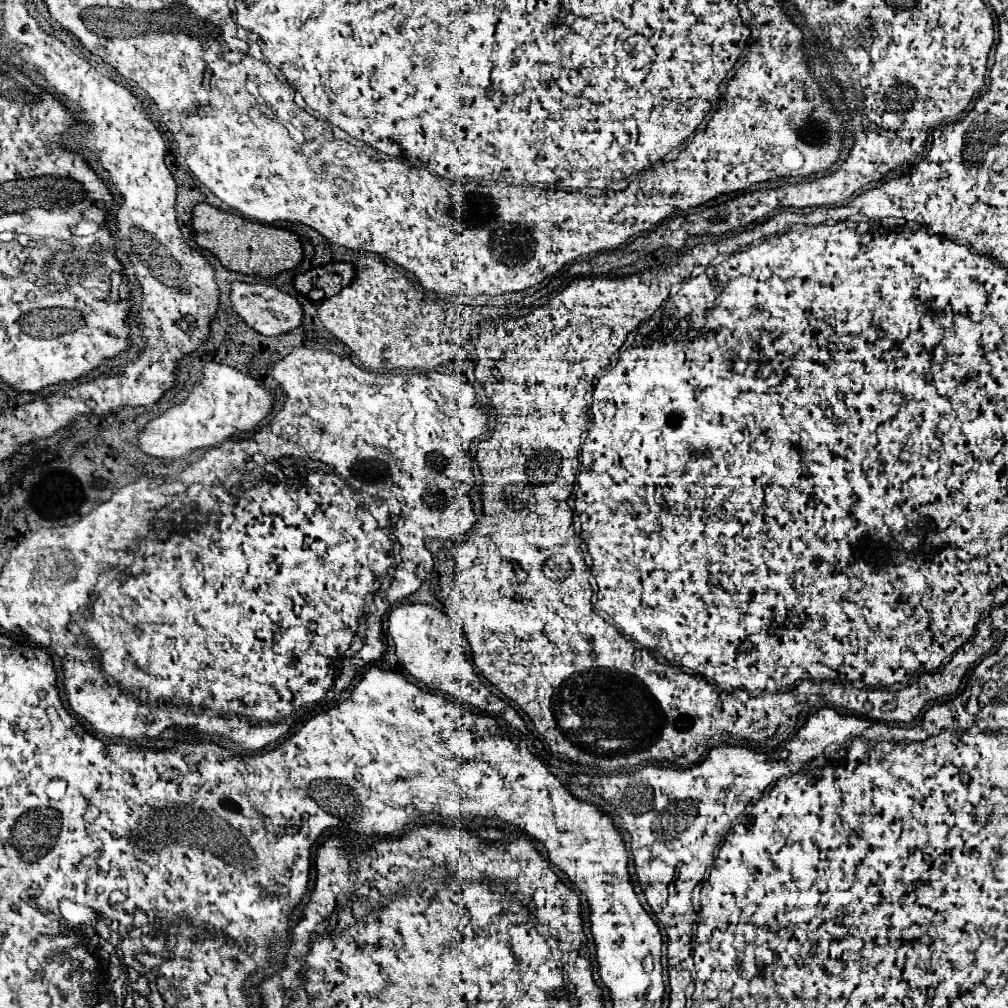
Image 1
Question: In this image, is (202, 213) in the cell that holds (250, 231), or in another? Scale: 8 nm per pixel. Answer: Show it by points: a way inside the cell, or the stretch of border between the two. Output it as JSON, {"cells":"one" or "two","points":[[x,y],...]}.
{"cells":"one","points":[[248,236],[208,223]]}

